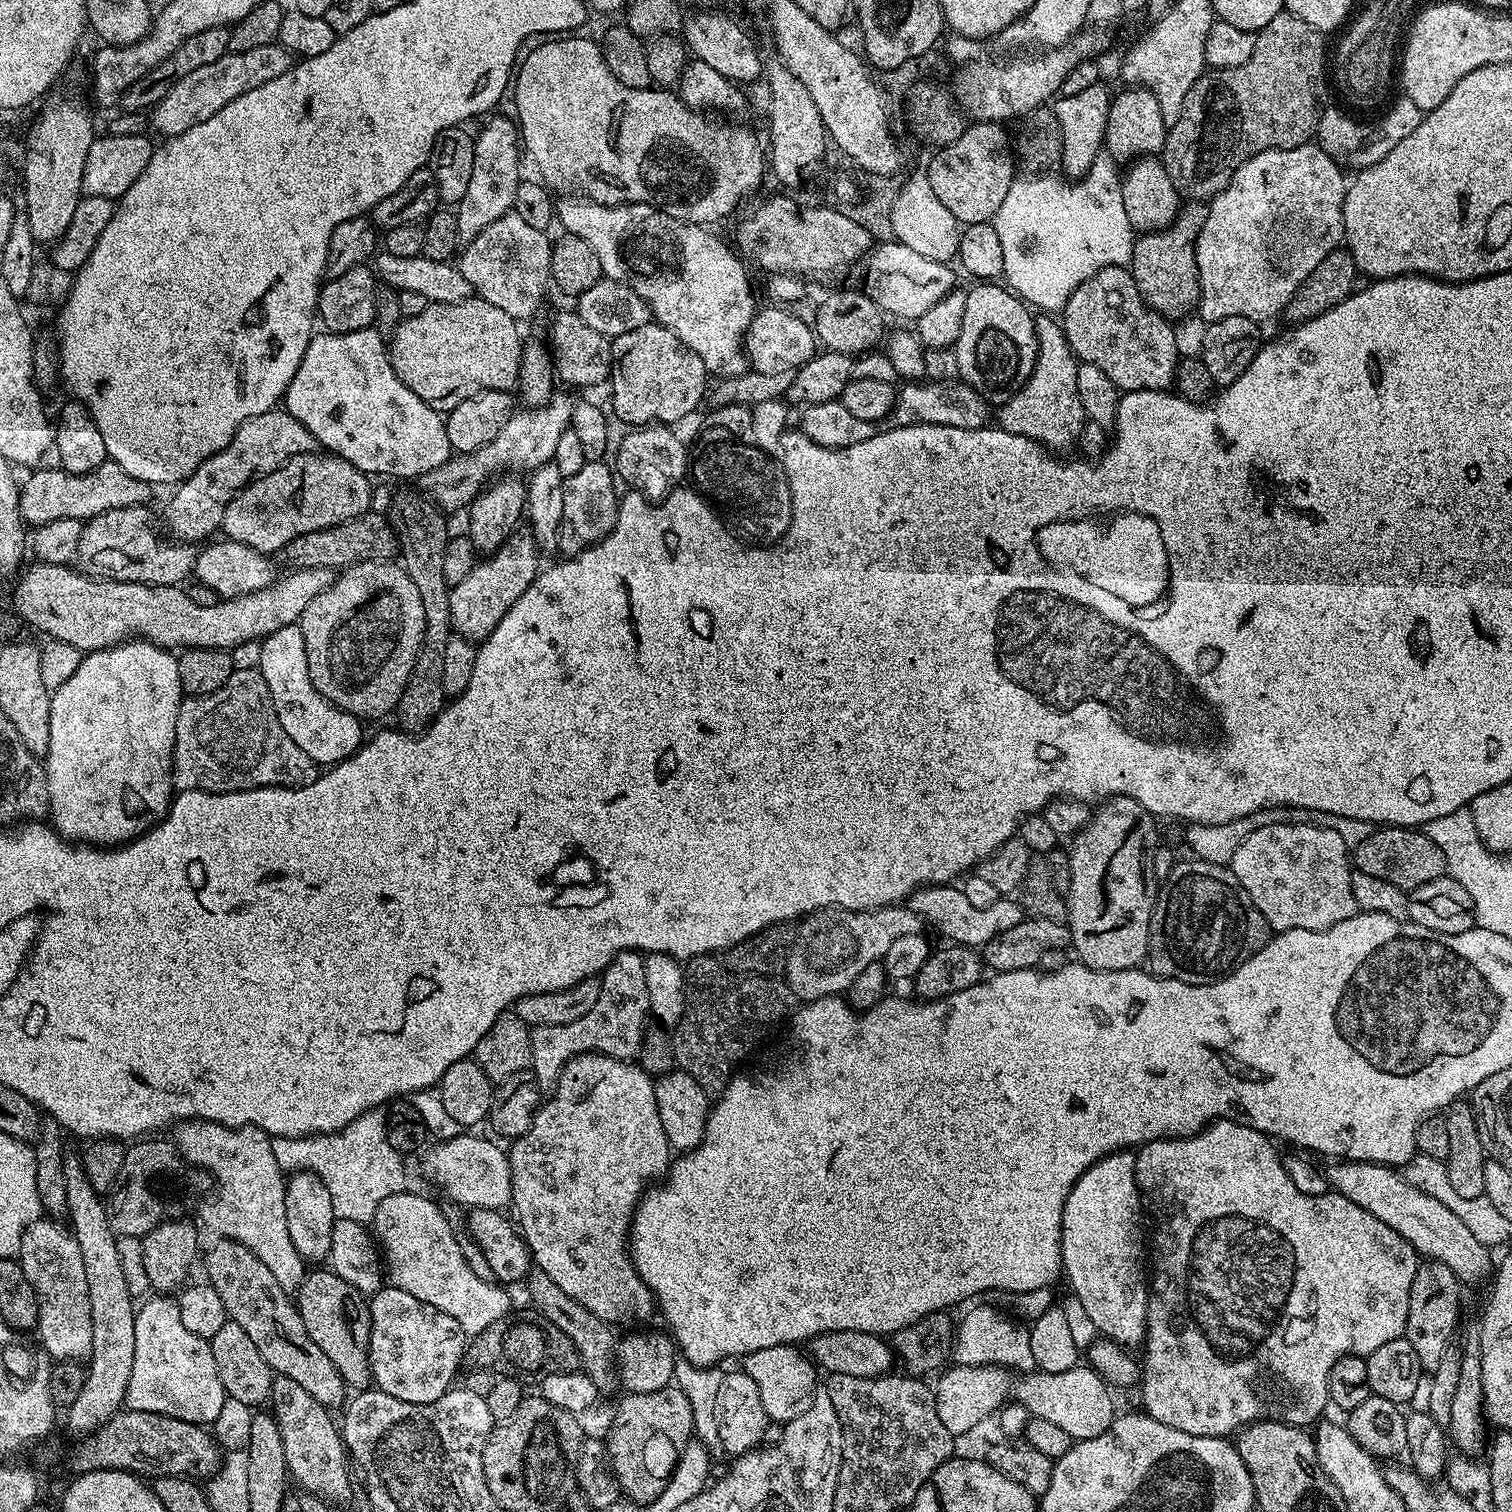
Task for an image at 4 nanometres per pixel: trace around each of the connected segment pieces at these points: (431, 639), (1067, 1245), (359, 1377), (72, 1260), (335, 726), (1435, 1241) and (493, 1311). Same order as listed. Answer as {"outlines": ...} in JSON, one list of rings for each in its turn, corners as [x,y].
{"outlines":[[[[423,491],[399,492],[392,498],[390,523],[396,532],[398,560],[410,574],[410,582],[418,586],[418,595],[422,597],[422,610],[426,610],[426,630],[424,640],[416,655],[414,666],[410,670],[410,678],[406,678],[406,686],[402,690],[402,698],[396,704],[394,717],[401,729],[413,734],[431,724],[446,703],[446,695],[442,684],[442,666],[445,649],[452,623],[450,622],[450,586],[442,574],[442,554],[446,554],[446,542],[450,538],[448,524],[444,521],[445,513]]],[[[1121,1150],[1103,1156],[1080,1175],[1062,1210],[1062,1272],[1066,1280],[1068,1276],[1068,1284],[1072,1287],[1071,1295],[1082,1302],[1087,1317],[1101,1337],[1112,1340],[1127,1350],[1139,1349],[1146,1335],[1144,1327],[1150,1284],[1146,1279],[1146,1268],[1144,1272],[1146,1232],[1140,1229],[1140,1208],[1142,1212],[1142,1197],[1136,1184],[1136,1152]]],[[[309,1271],[294,1293],[294,1303],[306,1326],[306,1334],[310,1334],[310,1338],[314,1338],[314,1346],[334,1362],[345,1385],[352,1390],[369,1387],[373,1378],[372,1364],[368,1361],[370,1310],[366,1296],[336,1272]]],[[[52,1218],[36,1220],[24,1234],[18,1259],[38,1298],[35,1331],[40,1332],[43,1351],[56,1362],[87,1361],[92,1355],[94,1342],[94,1325],[90,1322],[90,1290],[86,1290],[82,1250],[78,1250],[78,1242],[71,1231]]],[[[299,623],[282,626],[274,634],[259,641],[261,658],[258,670],[270,690],[272,709],[276,711],[282,730],[300,747],[317,766],[339,764],[353,756],[365,739],[360,729],[362,720],[334,706],[310,682],[310,670],[306,662],[306,642],[302,638]]],[[[1332,1162],[1329,1164],[1332,1164],[1326,1168],[1329,1189],[1350,1198],[1350,1202],[1354,1202],[1362,1210],[1374,1214],[1374,1218],[1378,1218],[1378,1222],[1386,1222],[1386,1226],[1390,1226],[1390,1230],[1394,1230],[1399,1236],[1406,1238],[1406,1242],[1410,1242],[1412,1249],[1421,1257],[1437,1260],[1450,1266],[1450,1270],[1454,1270],[1454,1274],[1464,1286],[1484,1283],[1487,1285],[1493,1279],[1493,1253],[1485,1244],[1478,1242],[1478,1238],[1474,1238],[1470,1226],[1466,1226],[1466,1222],[1462,1222],[1462,1218],[1458,1218],[1458,1214],[1454,1214],[1454,1210],[1442,1206],[1442,1202],[1438,1202],[1436,1198],[1430,1198],[1428,1194],[1415,1188],[1403,1175],[1398,1176],[1393,1167],[1367,1162]]],[[[405,1190],[390,1194],[390,1198],[384,1198],[371,1222],[379,1251],[382,1253],[387,1283],[398,1290],[406,1290],[406,1294],[414,1294],[418,1302],[426,1302],[434,1306],[434,1310],[442,1310],[442,1314],[450,1314],[450,1318],[454,1318],[454,1322],[462,1326],[464,1333],[469,1337],[477,1336],[482,1330],[486,1330],[486,1326],[509,1315],[508,1296],[504,1293],[507,1291],[499,1283],[482,1281],[470,1270],[460,1249],[460,1240],[452,1233],[443,1212],[434,1201],[412,1191]]]]}

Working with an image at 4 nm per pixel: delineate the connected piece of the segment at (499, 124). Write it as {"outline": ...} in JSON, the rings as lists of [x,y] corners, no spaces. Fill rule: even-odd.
{"outline":[[[493,115],[488,125],[474,139],[474,170],[470,174],[470,186],[465,196],[460,199],[456,221],[461,241],[467,242],[478,238],[490,222],[496,222],[507,212],[512,211],[514,194],[522,179],[520,173],[520,156],[522,157],[522,141],[517,125],[504,116]]]}

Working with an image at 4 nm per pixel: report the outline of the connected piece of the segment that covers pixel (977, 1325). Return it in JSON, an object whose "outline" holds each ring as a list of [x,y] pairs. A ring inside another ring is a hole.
{"outline":[[[976,1306],[970,1309],[957,1323],[951,1357],[957,1365],[961,1366],[987,1366],[1018,1368],[1019,1373],[1031,1373],[1035,1369],[1035,1360],[1030,1349],[1029,1329],[1008,1318],[998,1309],[988,1306]]]}

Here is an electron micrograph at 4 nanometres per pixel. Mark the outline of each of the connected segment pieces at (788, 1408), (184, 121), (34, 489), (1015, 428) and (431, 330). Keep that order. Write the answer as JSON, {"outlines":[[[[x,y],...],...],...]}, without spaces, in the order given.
{"outlines":[[[[779,1344],[743,1357],[742,1371],[754,1380],[754,1386],[758,1386],[758,1395],[762,1398],[762,1410],[768,1415],[769,1421],[793,1420],[800,1412],[801,1405],[813,1395],[817,1387],[815,1384],[818,1369],[803,1351],[799,1352],[800,1350],[795,1344]]],[[[280,43],[258,46],[255,50],[228,52],[218,62],[210,62],[210,66],[202,66],[186,74],[156,104],[150,112],[151,131],[161,132],[161,137],[177,136],[190,126],[198,126],[198,122],[206,122],[206,118],[214,118],[222,106],[230,106],[234,98],[246,94],[246,90],[254,90],[254,86],[262,86],[270,82],[270,78],[278,78],[278,74],[286,74],[294,63],[293,53],[282,47]]],[[[110,459],[104,460],[98,470],[90,470],[90,474],[70,474],[59,466],[43,468],[33,471],[20,489],[20,519],[28,526],[58,522],[58,518],[87,522],[98,514],[106,514],[106,510],[147,505],[154,492],[153,485],[130,478],[122,466]]],[[[1040,314],[1036,321],[1036,361],[1030,378],[1009,400],[999,405],[999,427],[1010,434],[1030,438],[1049,450],[1073,447],[1086,419],[1078,398],[1078,361],[1072,353],[1064,333],[1063,323],[1048,314]]],[[[469,298],[453,304],[429,303],[426,310],[417,316],[406,316],[396,326],[396,333],[390,337],[390,355],[394,374],[402,378],[422,402],[426,402],[437,412],[446,414],[458,402],[474,398],[482,390],[515,389],[520,378],[520,359],[524,353],[524,344],[520,340],[521,325],[510,314],[490,306],[490,302],[479,298]]]]}

